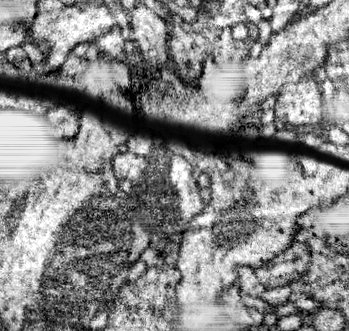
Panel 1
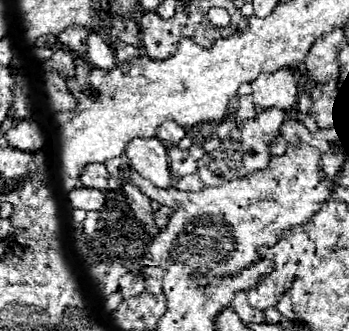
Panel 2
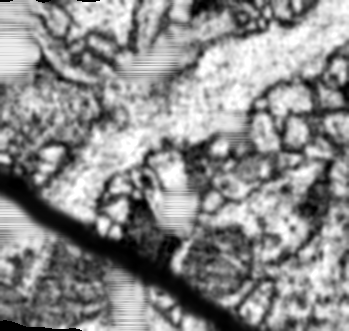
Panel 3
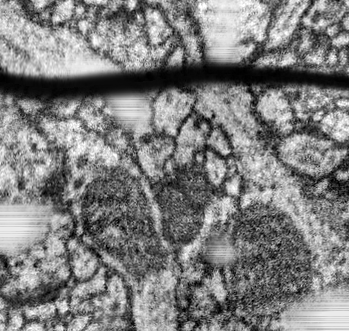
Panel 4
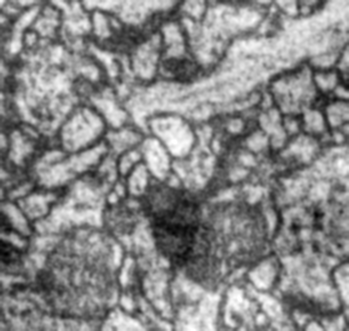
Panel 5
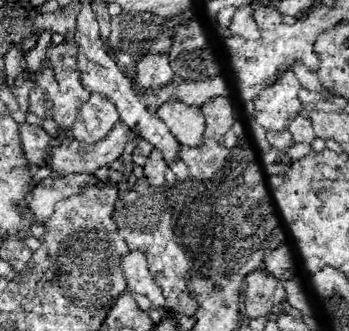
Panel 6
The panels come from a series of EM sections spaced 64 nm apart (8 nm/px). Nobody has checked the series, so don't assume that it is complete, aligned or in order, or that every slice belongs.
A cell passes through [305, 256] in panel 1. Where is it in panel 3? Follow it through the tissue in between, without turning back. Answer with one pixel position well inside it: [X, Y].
[256, 306]

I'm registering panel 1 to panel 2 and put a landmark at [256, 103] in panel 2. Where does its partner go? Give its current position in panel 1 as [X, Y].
[277, 121]

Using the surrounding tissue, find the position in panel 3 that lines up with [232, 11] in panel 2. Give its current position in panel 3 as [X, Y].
[252, 16]

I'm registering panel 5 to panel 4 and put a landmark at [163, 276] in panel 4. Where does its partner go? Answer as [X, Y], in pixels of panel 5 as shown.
[185, 288]

